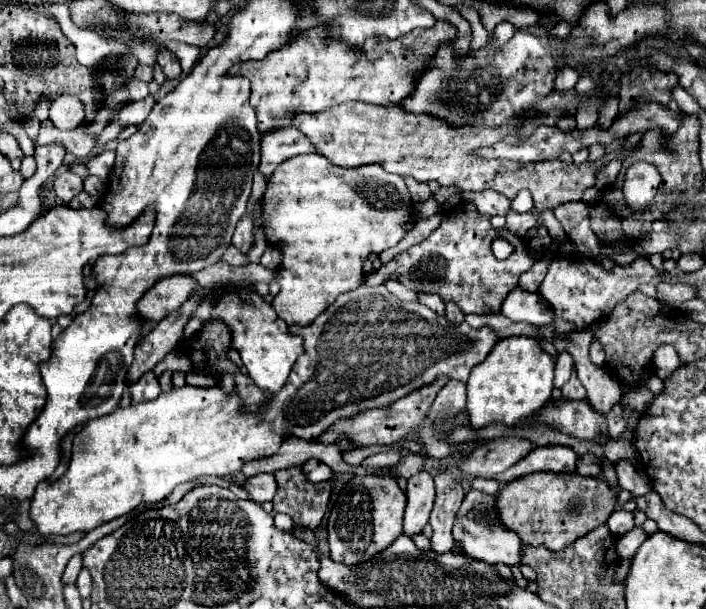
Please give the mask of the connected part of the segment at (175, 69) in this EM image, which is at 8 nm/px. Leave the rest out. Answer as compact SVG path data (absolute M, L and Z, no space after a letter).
M160 50L160 52L158 52L158 64L162 66L166 78L178 78L178 76L182 74L180 62L178 62L176 54L172 54L172 52L168 52L168 50Z

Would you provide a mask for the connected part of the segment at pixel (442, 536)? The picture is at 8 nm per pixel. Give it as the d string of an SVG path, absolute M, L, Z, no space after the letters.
M440 474L434 478L436 482L436 497L430 514L430 526L434 528L432 550L434 552L450 552L454 550L452 527L456 512L464 500L464 490L460 482L452 476Z

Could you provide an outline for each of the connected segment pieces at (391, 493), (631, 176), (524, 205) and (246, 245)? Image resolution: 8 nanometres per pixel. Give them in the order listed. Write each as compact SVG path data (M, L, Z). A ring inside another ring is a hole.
M354 476L338 496L338 504L332 508L328 518L328 542L334 562L342 562L346 566L358 566L358 562L366 562L374 558L382 548L390 546L402 534L402 516L406 508L406 494L398 488L396 480L390 476Z
M636 162L628 168L624 178L624 196L632 210L642 210L656 196L660 186L658 170L648 162Z
M522 190L518 192L518 196L512 200L512 210L516 212L530 212L534 208L534 202L530 200L530 192Z
M244 216L238 226L236 226L236 232L234 232L234 238L232 238L232 244L240 250L240 252L248 252L252 248L252 240L254 240L254 224L250 220L250 216Z

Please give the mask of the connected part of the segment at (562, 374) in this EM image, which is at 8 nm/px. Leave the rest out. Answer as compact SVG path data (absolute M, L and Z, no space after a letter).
M563 351L558 355L558 359L555 363L554 370L554 387L562 388L566 382L568 382L568 378L570 378L570 374L572 374L572 366L574 366L574 360L572 356L567 352Z

